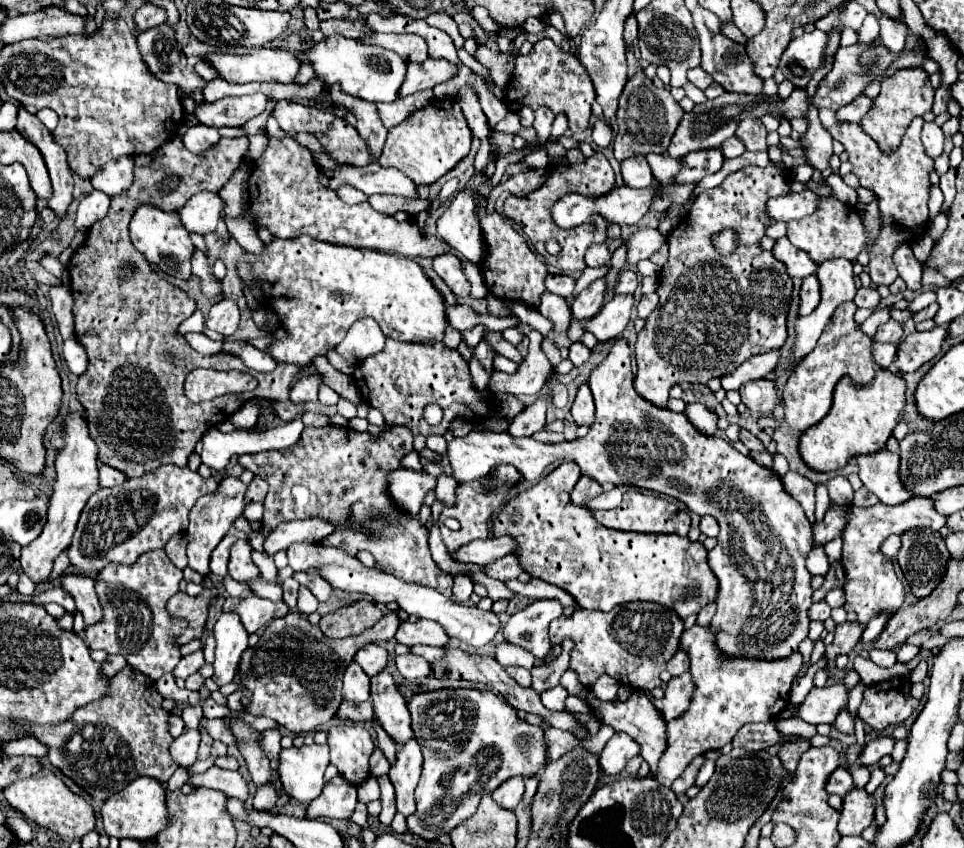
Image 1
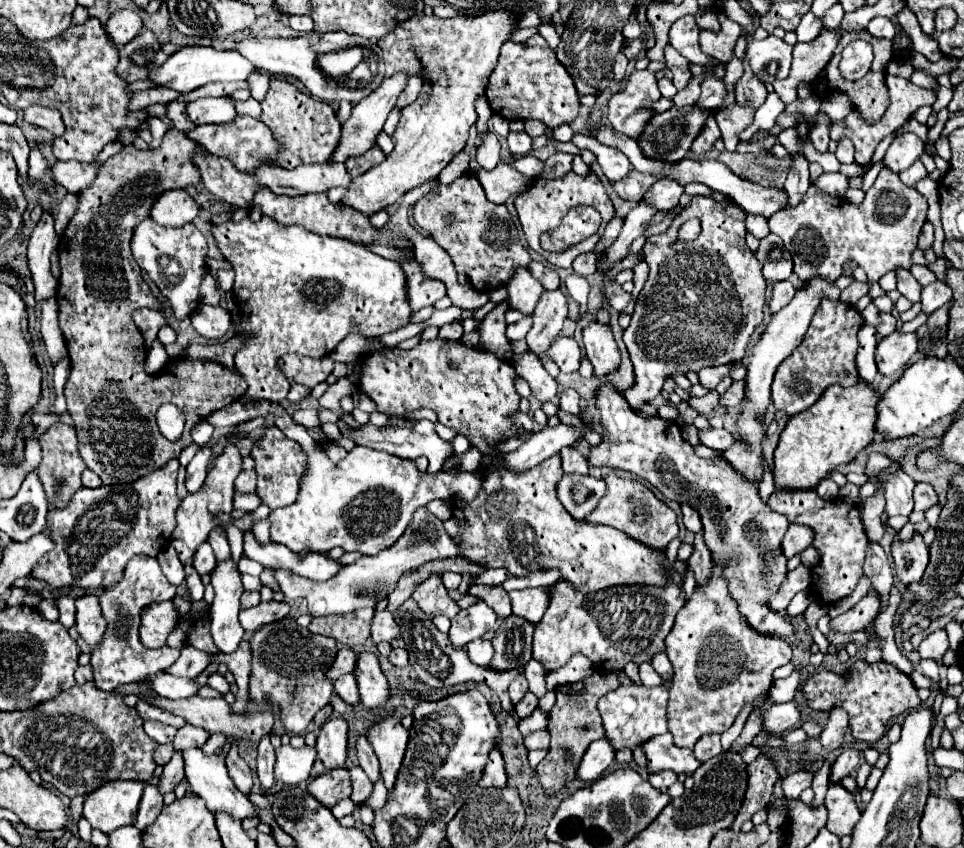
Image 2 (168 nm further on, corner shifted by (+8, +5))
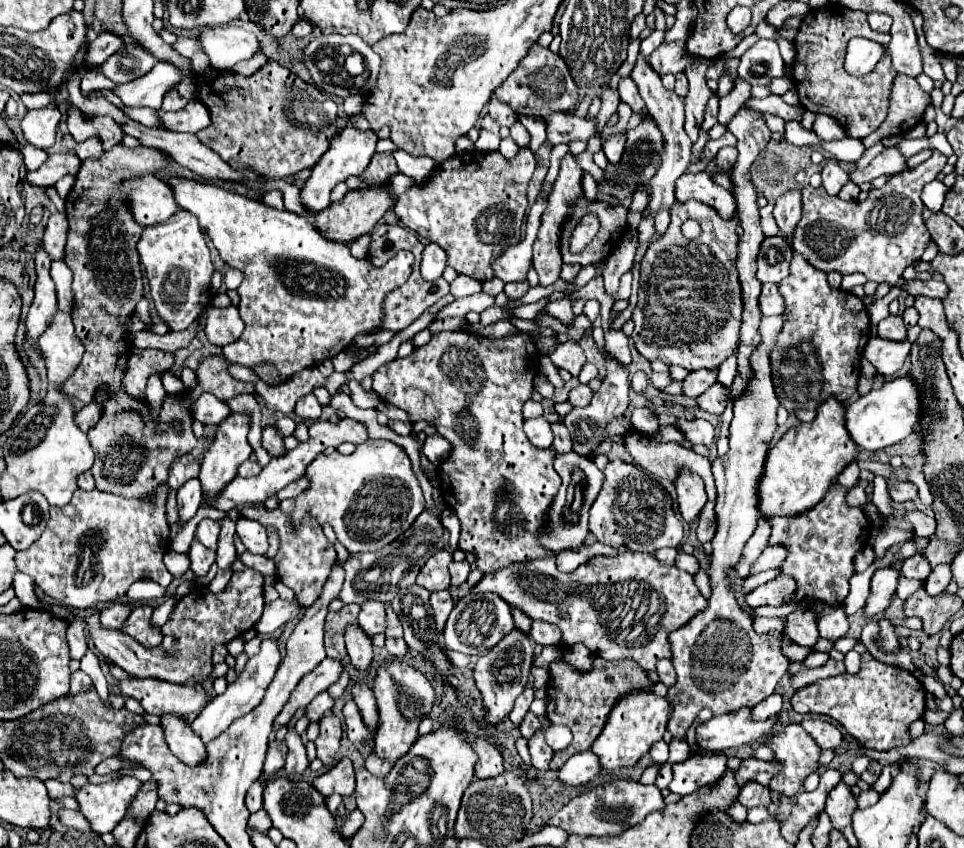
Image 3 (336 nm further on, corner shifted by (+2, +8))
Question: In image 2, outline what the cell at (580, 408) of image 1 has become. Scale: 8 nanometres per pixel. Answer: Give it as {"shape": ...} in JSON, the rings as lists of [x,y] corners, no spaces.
{"shape":[[[564,390],[562,394],[560,394],[560,408],[564,410],[564,412],[570,412],[570,414],[580,414],[580,408],[578,408],[578,404],[580,404],[580,394],[576,392],[576,390]]]}

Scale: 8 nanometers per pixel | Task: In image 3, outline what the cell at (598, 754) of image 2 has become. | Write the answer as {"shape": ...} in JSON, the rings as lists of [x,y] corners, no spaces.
{"shape":[[[584,751],[570,757],[562,765],[562,769],[558,769],[558,781],[562,787],[578,787],[594,779],[598,773],[600,773],[598,757],[594,757],[592,751]]]}

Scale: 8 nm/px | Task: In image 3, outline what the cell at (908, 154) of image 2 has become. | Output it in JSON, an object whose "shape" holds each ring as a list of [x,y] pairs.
{"shape":[[[888,147],[884,153],[874,157],[866,169],[852,173],[850,181],[854,185],[862,185],[862,183],[870,183],[872,179],[876,179],[880,175],[894,175],[904,169],[906,169],[906,159],[900,155],[900,151],[896,147]]]}

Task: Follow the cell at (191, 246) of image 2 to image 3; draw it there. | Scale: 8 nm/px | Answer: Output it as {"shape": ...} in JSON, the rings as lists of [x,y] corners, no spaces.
{"shape":[[[178,211],[170,221],[144,229],[138,241],[138,253],[158,317],[168,325],[168,331],[184,331],[206,311],[210,299],[208,283],[214,271],[206,239],[196,217],[188,211]]]}

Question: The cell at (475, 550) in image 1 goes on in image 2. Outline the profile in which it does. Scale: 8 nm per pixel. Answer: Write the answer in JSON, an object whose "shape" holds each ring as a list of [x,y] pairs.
{"shape":[[[418,508],[414,512],[410,526],[394,546],[382,550],[376,556],[362,556],[354,564],[344,566],[332,580],[312,582],[288,570],[276,570],[276,580],[282,586],[282,592],[288,600],[298,600],[298,598],[308,600],[308,608],[312,616],[346,614],[366,606],[374,608],[378,600],[386,598],[396,588],[396,582],[406,570],[418,568],[432,560],[444,560],[444,558],[456,558],[456,556],[460,556],[460,544],[446,534],[442,522],[434,514],[430,514],[426,508]]]}

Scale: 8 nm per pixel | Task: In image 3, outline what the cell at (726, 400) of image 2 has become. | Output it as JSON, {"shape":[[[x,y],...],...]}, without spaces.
{"shape":[[[720,383],[716,385],[710,385],[710,389],[706,389],[706,393],[698,395],[696,399],[698,407],[708,411],[708,413],[716,413],[716,415],[722,415],[724,407],[726,407],[726,395],[724,395],[724,387]]]}

